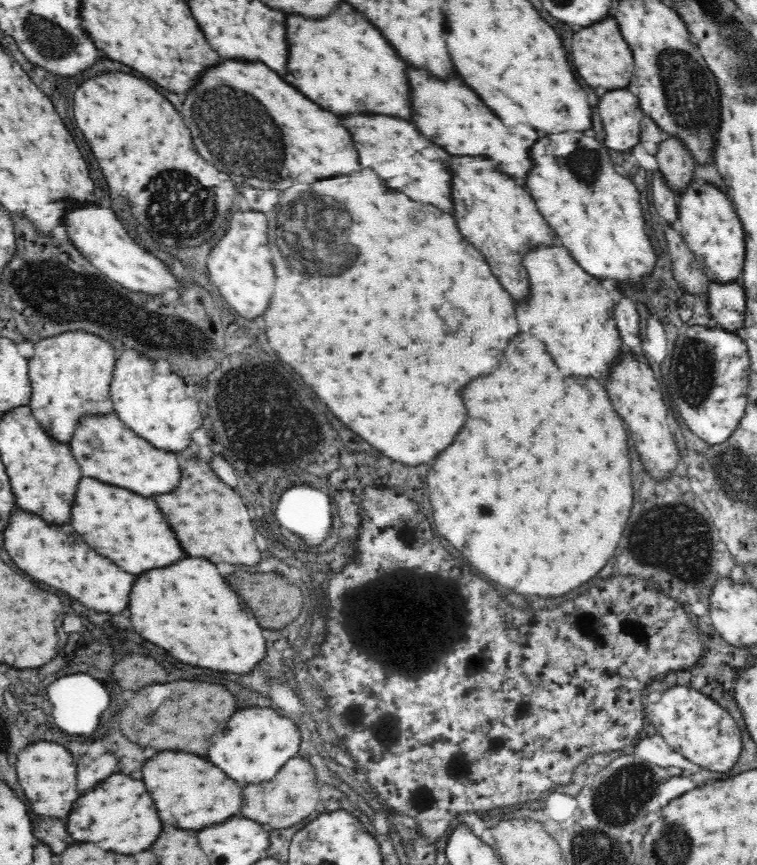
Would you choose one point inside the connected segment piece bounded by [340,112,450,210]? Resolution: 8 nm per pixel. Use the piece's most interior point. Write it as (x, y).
(393, 147)

